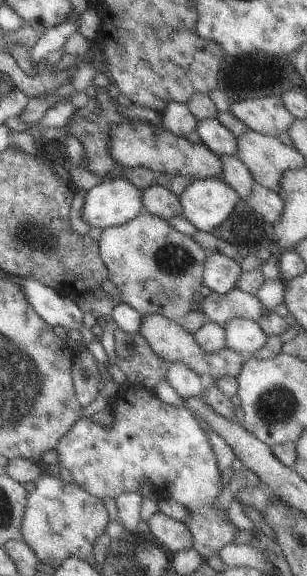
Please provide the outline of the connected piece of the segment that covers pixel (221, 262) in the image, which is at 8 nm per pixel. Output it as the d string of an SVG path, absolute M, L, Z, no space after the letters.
M213 251L204 264L203 284L211 291L226 295L242 275L239 261Z

